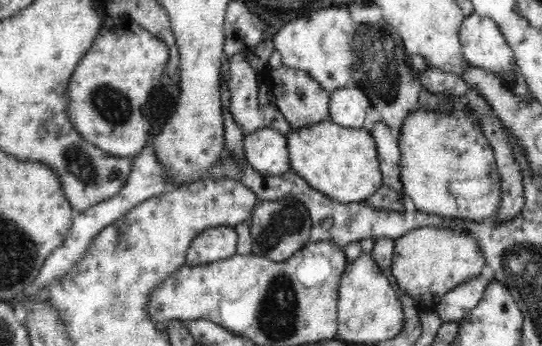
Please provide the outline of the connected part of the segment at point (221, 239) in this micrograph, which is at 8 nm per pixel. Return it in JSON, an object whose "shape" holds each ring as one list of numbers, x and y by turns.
{"shape":[[207,227,193,237,187,252,186,266,197,267,231,258,236,254,238,240,234,227]]}

